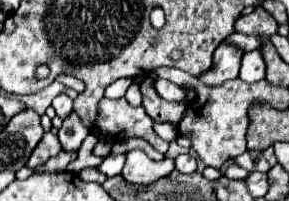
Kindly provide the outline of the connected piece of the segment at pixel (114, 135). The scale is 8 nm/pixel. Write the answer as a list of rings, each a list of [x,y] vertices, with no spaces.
[[[102,98],[96,136],[108,136],[112,140],[138,136],[148,140],[154,150],[162,154],[168,150],[168,142],[154,132],[154,120],[150,120],[142,106],[132,106],[126,98]]]

